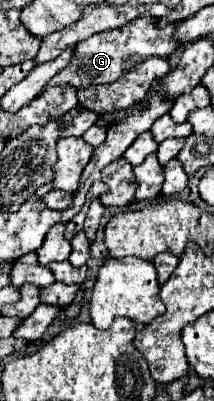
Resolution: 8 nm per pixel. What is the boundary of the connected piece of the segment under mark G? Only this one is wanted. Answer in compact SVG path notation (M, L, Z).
M138 17L132 23L112 29L112 31L102 31L98 35L92 35L90 39L82 41L76 45L72 61L58 71L58 75L54 75L44 89L50 89L54 85L72 85L74 89L86 89L90 85L110 85L114 81L118 81L122 77L122 73L126 73L132 65L148 59L148 57L170 57L176 49L180 49L182 45L176 43L172 39L172 33L176 29L176 25L168 25L168 27L158 27L154 23L156 19L152 17Z

